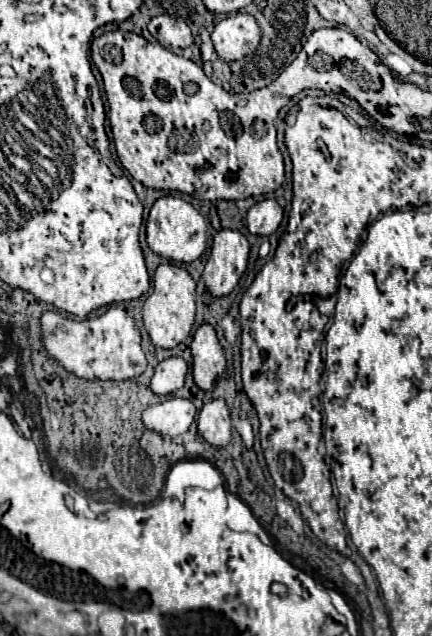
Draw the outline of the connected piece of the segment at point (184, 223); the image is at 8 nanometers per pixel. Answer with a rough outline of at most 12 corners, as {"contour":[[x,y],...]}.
{"contour":[[162,196],[146,222],[152,252],[194,262],[206,222],[186,200]]}

